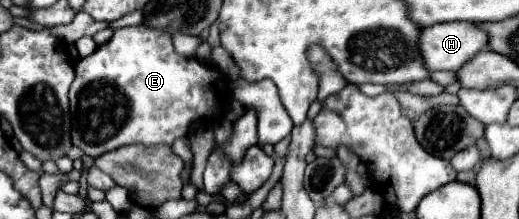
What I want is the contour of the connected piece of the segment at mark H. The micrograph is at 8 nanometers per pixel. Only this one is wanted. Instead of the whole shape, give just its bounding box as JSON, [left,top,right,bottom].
[420,23,488,71]

